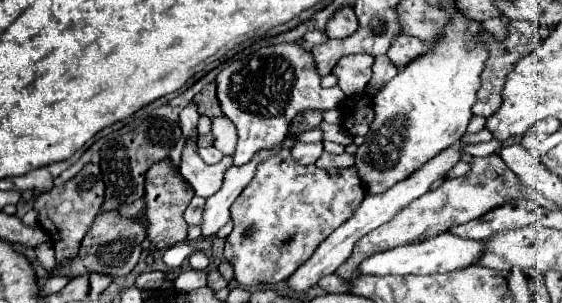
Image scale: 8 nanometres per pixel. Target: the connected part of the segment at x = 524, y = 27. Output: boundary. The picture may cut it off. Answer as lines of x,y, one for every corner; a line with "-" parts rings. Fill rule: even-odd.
513,20
507,24
507,38
499,44
493,42
491,34
487,30
483,30
483,44
487,46
487,52
489,52
489,58
485,62
485,68
483,68
483,74
479,76
481,78
481,86
479,86
479,92
477,92
477,102
475,106
471,108
475,116
483,116
483,118
489,118
497,112
497,108
501,106
501,90
503,90
503,84
505,84
505,76
513,70
515,62
519,62
525,54
533,52
539,44
541,44
541,36
537,34
535,30
535,24
527,22
527,20

